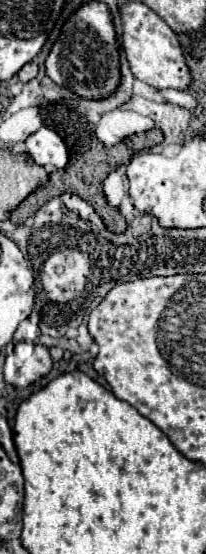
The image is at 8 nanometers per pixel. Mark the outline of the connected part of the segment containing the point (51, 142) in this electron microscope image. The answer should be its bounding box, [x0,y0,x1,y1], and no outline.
[27,128,69,168]

